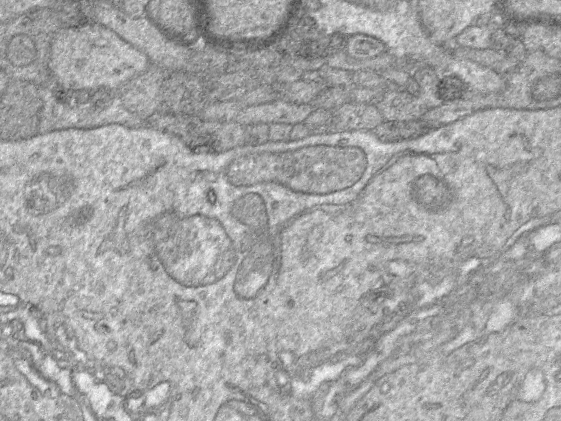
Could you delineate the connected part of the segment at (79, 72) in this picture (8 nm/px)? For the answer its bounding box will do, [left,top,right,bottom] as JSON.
[50,23,152,91]

